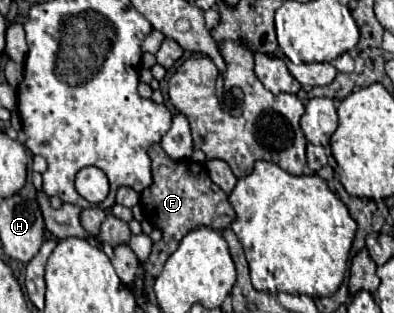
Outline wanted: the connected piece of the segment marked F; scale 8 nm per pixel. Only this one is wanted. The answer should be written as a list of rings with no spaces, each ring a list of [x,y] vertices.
[[[151,144],[147,152],[153,168],[153,184],[141,192],[141,208],[145,208],[147,222],[163,232],[163,238],[153,244],[153,252],[145,262],[145,270],[149,276],[157,278],[161,274],[161,268],[165,266],[165,260],[177,250],[181,238],[187,232],[199,226],[225,230],[235,220],[235,210],[229,204],[227,194],[217,184],[213,184],[203,164],[191,158],[175,162],[163,152],[161,144]]]

